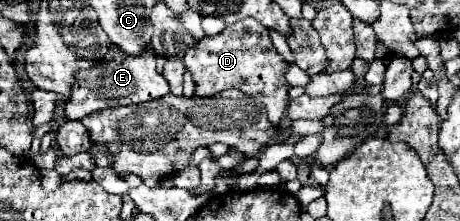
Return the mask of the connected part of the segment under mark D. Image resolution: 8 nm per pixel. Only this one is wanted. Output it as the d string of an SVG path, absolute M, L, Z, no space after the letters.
M247 20L247 26L239 24L235 30L229 28L229 30L223 30L221 34L217 34L217 36L211 36L211 38L207 36L207 38L199 40L197 46L193 46L185 52L183 62L193 76L195 96L215 96L215 94L219 94L223 90L229 90L229 88L241 88L245 94L261 100L267 106L271 124L279 124L279 120L283 118L283 112L285 112L287 100L289 100L289 88L291 88L287 78L285 78L287 62L275 50L275 46L271 42L271 36L269 36L269 30L263 24L259 24L257 20Z

